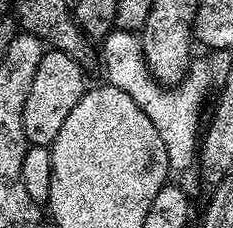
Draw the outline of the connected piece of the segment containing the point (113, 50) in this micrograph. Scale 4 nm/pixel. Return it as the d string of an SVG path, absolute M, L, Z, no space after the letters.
M114 29L106 38L102 39L103 46L103 66L107 69L106 81L110 85L121 88L121 92L125 92L125 96L133 96L133 104L137 104L137 108L141 108L141 112L145 112L145 116L149 116L149 120L153 120L153 128L157 128L161 141L165 144L165 156L169 156L169 167L172 171L187 170L196 165L199 147L201 145L201 122L199 126L199 113L203 110L203 101L207 98L207 93L211 90L211 85L215 82L215 70L207 62L192 61L187 68L187 73L174 83L172 90L166 90L166 85L157 81L155 74L152 73L147 62L143 58L143 43L138 33L130 30Z

